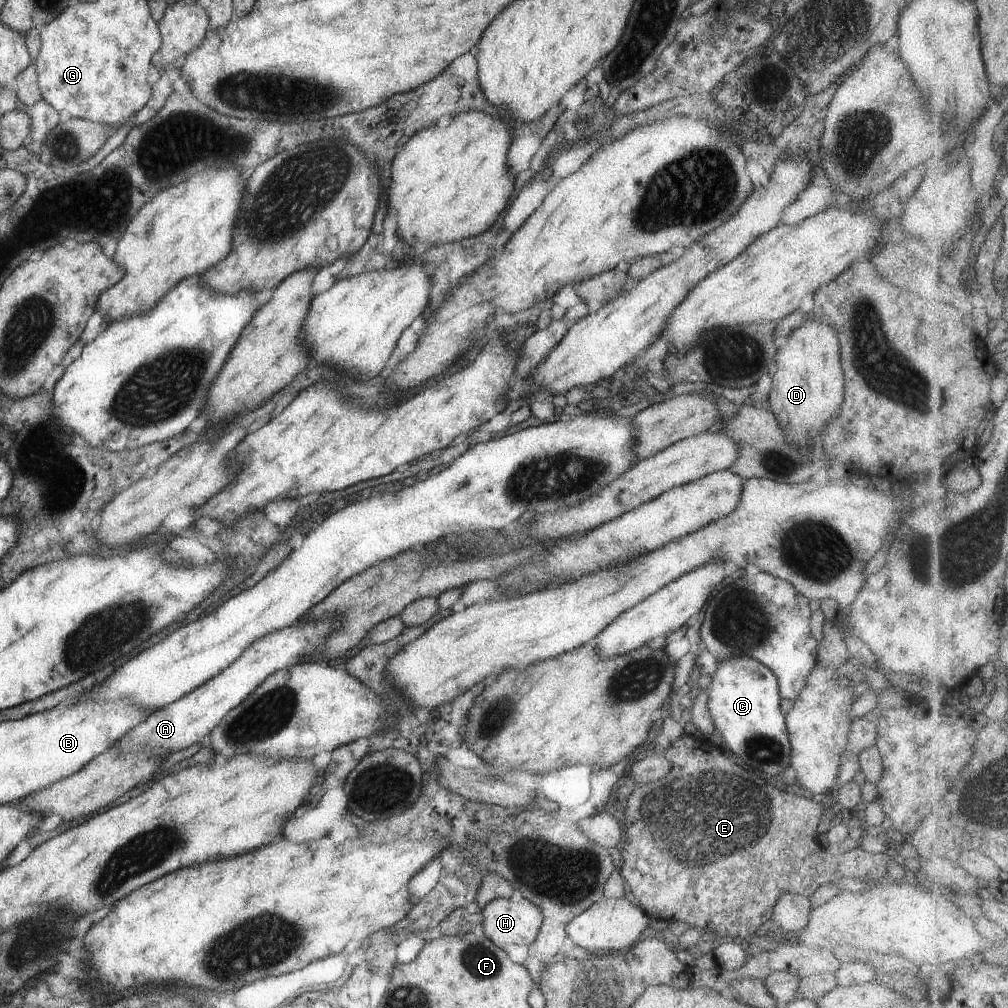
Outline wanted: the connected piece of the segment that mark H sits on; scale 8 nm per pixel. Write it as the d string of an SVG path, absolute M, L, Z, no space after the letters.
M497 897L489 901L480 913L484 935L502 949L509 944L530 945L542 923L539 908L525 899L513 902Z

